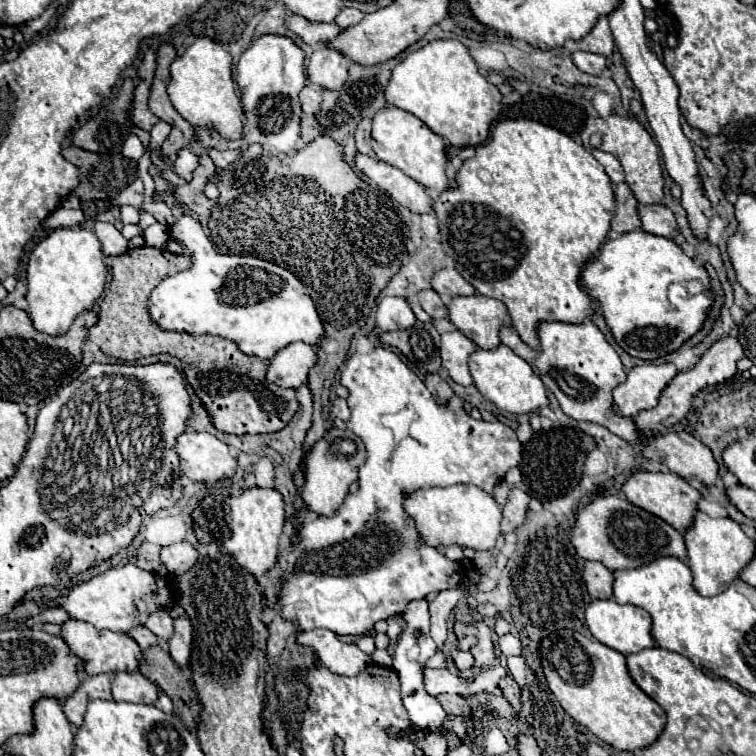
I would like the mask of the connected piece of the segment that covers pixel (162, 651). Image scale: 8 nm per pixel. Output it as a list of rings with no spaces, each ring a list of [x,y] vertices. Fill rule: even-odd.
[[[150,647],[140,661],[140,673],[156,683],[174,703],[174,713],[184,721],[190,731],[196,731],[202,703],[192,687],[190,671],[180,669],[166,647]]]

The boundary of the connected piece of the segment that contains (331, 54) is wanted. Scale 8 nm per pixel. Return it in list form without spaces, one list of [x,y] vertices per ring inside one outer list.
[[[320,47],[312,53],[306,73],[310,81],[322,85],[324,89],[340,89],[348,77],[348,67],[350,59],[344,53],[332,47]]]

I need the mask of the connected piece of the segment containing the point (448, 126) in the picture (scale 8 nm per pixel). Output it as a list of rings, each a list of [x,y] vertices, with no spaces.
[[[432,41],[410,53],[392,71],[386,101],[424,121],[434,133],[446,137],[454,147],[476,147],[488,141],[492,123],[502,109],[496,85],[480,75],[476,61],[462,41]]]

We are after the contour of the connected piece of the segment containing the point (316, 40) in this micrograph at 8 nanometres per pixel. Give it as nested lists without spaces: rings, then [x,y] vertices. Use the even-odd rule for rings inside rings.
[[[292,15],[288,19],[288,27],[302,37],[308,45],[312,45],[314,49],[320,47],[322,43],[330,43],[332,39],[336,39],[336,35],[340,35],[340,31],[344,31],[336,21],[332,23],[312,23],[308,19],[304,19],[302,15]]]

